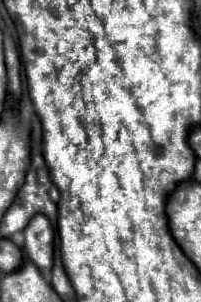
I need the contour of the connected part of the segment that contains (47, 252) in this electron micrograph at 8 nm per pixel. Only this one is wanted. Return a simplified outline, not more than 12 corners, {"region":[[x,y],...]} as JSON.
{"region":[[46,215],[24,229],[24,253],[50,273],[54,229]]}

